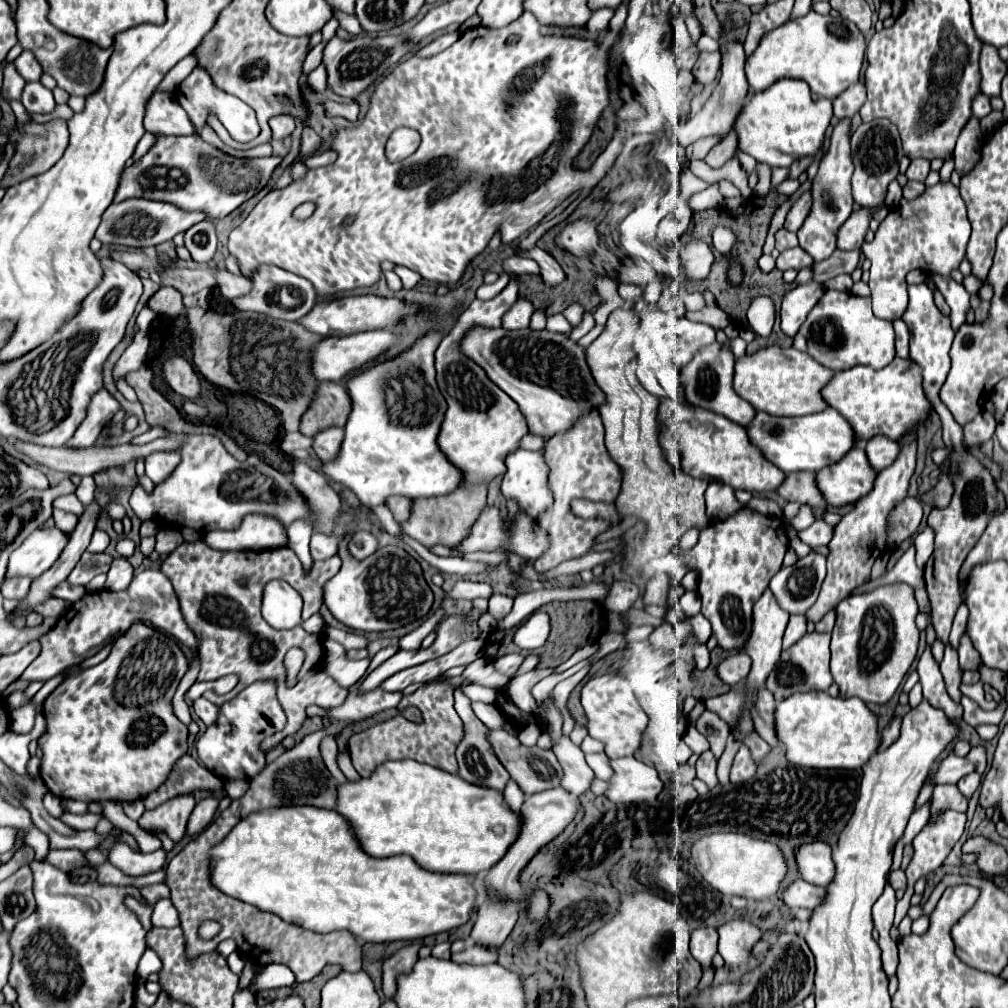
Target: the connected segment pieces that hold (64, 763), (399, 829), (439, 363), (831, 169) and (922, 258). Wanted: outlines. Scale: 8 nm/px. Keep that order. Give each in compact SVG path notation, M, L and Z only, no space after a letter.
M136 622L120 636L108 658L100 664L68 674L46 698L44 716L48 730L38 740L42 748L42 780L58 798L94 800L140 800L156 790L170 774L174 762L188 750L188 726L172 710L172 696L188 670L188 660L180 646L152 626Z
M416 760L384 762L372 772L370 778L338 784L336 812L350 822L356 840L366 854L374 858L408 854L420 868L440 874L478 874L490 870L506 854L520 828L520 814L514 814L504 806L500 792L472 786L460 776Z
M510 274L508 286L492 300L474 300L458 318L456 326L448 332L448 336L440 342L436 350L436 370L438 370L438 388L448 402L446 418L440 426L438 444L442 454L456 466L460 472L466 474L464 482L444 498L414 498L412 500L412 514L406 522L400 524L402 532L416 538L426 548L436 544L454 548L464 538L468 538L476 518L482 514L486 506L486 488L498 474L504 474L504 458L518 448L520 438L528 432L526 420L518 408L518 404L500 390L468 356L464 356L458 346L462 338L472 330L472 326L490 326L498 328L502 324L504 312L516 302L518 298L518 276Z
M850 118L838 120L830 136L830 146L824 152L818 164L818 172L812 178L812 188L810 188L812 210L804 220L804 226L798 230L798 240L800 240L800 248L804 248L814 258L814 262L828 258L836 250L836 230L848 220L848 216L854 210L854 200L850 190L850 178L854 172L850 134L852 134L852 120Z
M936 184L926 188L916 200L902 200L880 224L872 242L862 244L864 256L872 262L870 266L870 290L874 316L882 320L902 318L908 305L906 275L910 270L922 270L926 274L950 276L966 254L970 240L970 222L966 216L966 204L960 198L958 188L948 184Z

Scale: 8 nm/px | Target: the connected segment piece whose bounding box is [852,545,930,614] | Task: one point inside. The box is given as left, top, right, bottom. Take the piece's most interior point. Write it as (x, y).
(906, 570)

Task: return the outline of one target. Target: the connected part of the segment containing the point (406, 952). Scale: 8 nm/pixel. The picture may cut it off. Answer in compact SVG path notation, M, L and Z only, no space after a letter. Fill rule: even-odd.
M410 944L400 948L398 952L394 952L392 956L388 956L382 964L382 992L384 996L392 996L396 992L396 976L410 972L412 966L418 960L418 950L420 944Z

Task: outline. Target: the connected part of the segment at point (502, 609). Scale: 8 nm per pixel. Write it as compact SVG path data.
M492 594L490 596L490 614L500 620L504 618L510 610L512 610L512 604L514 604L514 598L512 596L506 596L506 594Z

